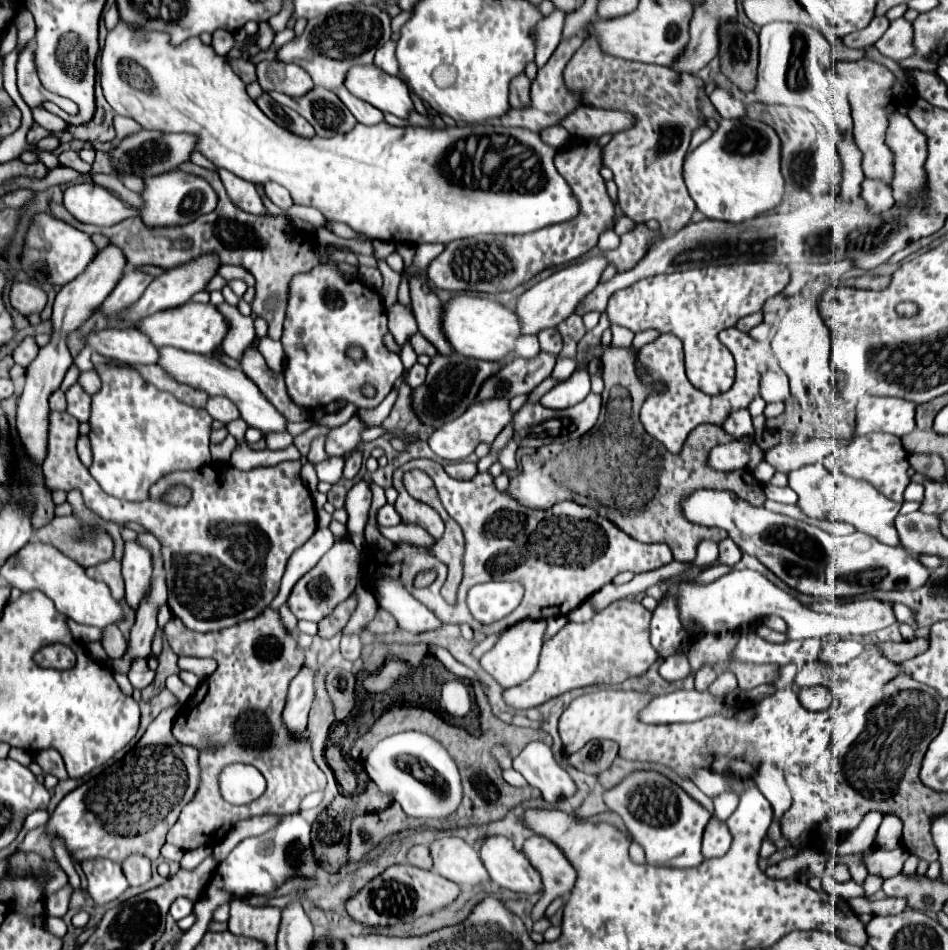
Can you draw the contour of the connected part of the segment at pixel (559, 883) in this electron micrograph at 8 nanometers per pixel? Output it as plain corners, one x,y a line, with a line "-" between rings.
532,836
524,842
524,854
532,862
534,868
538,868
544,884
544,894
536,902
532,910
532,920
538,920
544,916
548,904
564,894
570,894
578,872
566,858
566,854
548,838
544,836

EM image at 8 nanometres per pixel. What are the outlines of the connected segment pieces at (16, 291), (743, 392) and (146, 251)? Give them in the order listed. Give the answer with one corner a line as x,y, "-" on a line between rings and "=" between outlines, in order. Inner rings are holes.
14,282
10,288
10,304
20,314
40,314
48,302
46,292
30,282
=
726,328
720,332
720,342
732,352
734,360
736,360
736,382
734,386
726,392
726,394
718,394
718,396
708,396
702,394
698,388
694,388
690,384
690,380
686,378
684,372
684,350
682,350
682,340
672,336
672,334
660,334
660,338
656,338
654,342
642,346
638,350
638,360
644,368
642,374
638,374
638,380
646,386
662,382
666,388
660,392
650,392
648,398
642,404
640,410
640,422
644,426
644,430
656,440
660,442
670,454
680,454
686,436
698,426
698,424
714,424
714,426
722,426
724,420
738,412
738,410
746,410
750,406
750,402
754,398
760,396
760,380
762,374
768,370
778,370
778,360
772,352
770,340
754,340
750,334
740,332
738,328
=
192,162
180,164
178,170
204,178
216,190
218,206
214,208
214,212
178,228
146,228
142,220
132,216
110,228
96,228
96,232
106,234
112,244
116,244
124,252
128,264
132,262
132,266
156,264
164,268
174,268
178,264
186,264
186,260
190,258
200,258
206,254
218,254
222,262
240,264
256,278
256,300
252,302
252,312
268,322
268,336
280,340
290,296
290,280
298,272
310,272
320,264
316,256
316,236
294,228
290,220
286,220
286,214
254,216
240,210
226,194
224,184
214,170
200,168

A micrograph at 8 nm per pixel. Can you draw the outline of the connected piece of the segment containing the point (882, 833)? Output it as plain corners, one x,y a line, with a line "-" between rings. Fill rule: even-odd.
886,814
878,832
876,832
876,838
874,838
874,846
876,848
884,848
884,850
894,850
900,846
900,820
892,814

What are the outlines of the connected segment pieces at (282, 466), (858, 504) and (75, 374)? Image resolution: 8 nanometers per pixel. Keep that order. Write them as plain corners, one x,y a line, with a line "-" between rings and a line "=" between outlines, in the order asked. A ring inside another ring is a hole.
50,412
48,416
48,448
44,458
44,476
50,490
72,490
80,488
86,508
90,508
100,518
110,518
116,522
132,520
148,528
162,544
162,558
168,582
168,606
174,616
178,616
186,628
194,632
214,632
230,628
242,620
250,620
266,610
272,598
278,594
280,578
284,574
286,562
296,548
300,548
316,530
316,510
308,488
298,480
300,462
280,462
268,468
254,468
248,472
236,470
230,464
212,462
200,470
192,472
172,472
166,480
158,480
150,488
150,496
144,502
126,502
108,496
98,482
90,476
88,468
80,462
76,454
78,422
68,412
-
184,484
190,488
192,498
186,506
166,504
162,494
172,486
=
822,462
802,466
798,470
788,472
788,486
798,494
798,506
804,514
818,518
818,520
834,520
834,522
848,522
858,532
870,534
882,544
898,546
898,534
894,528
894,518
898,516
902,504
888,500
878,490
862,480
854,480
842,472
828,472
=
72,364
72,366
70,366
70,368
68,369
62,384
60,386
60,389
63,392
66,392
70,386
72,386
73,384
75,384
80,376
80,371
78,370
77,366
75,364

